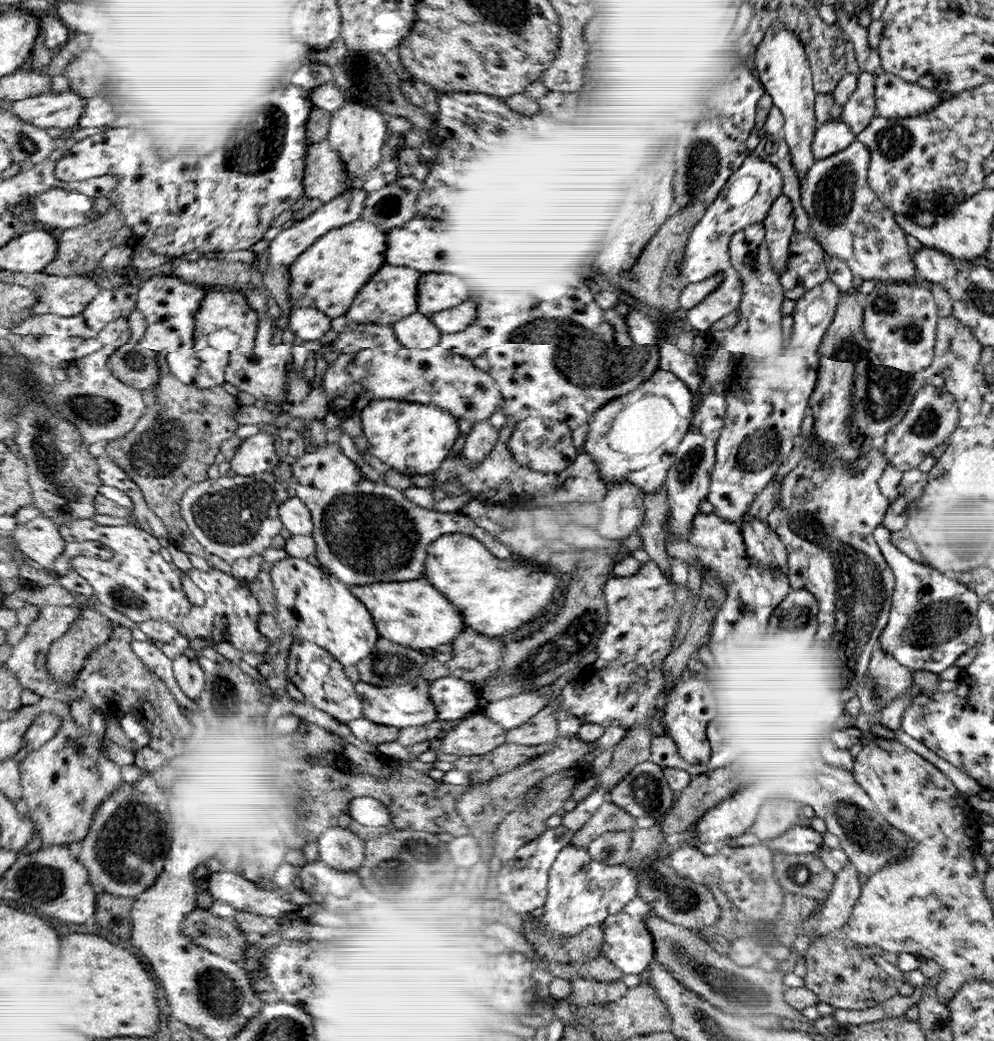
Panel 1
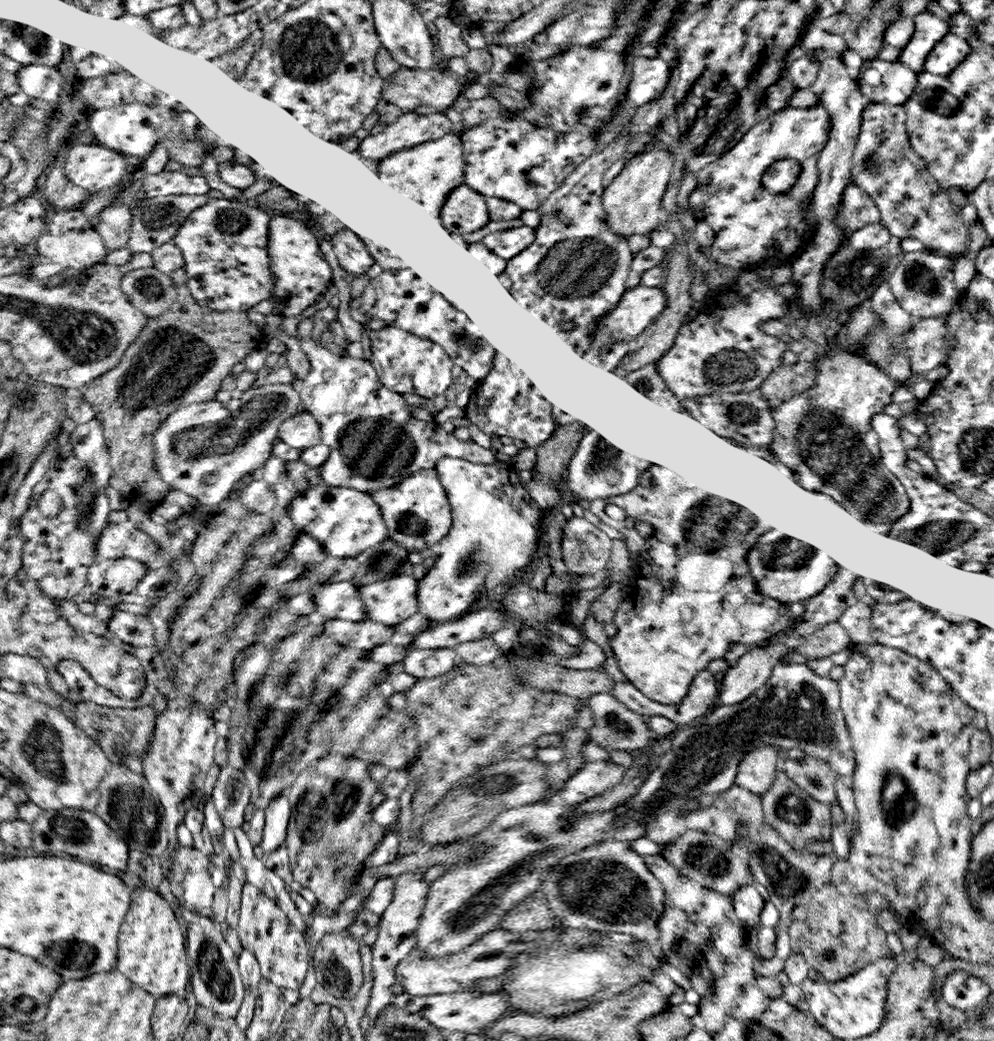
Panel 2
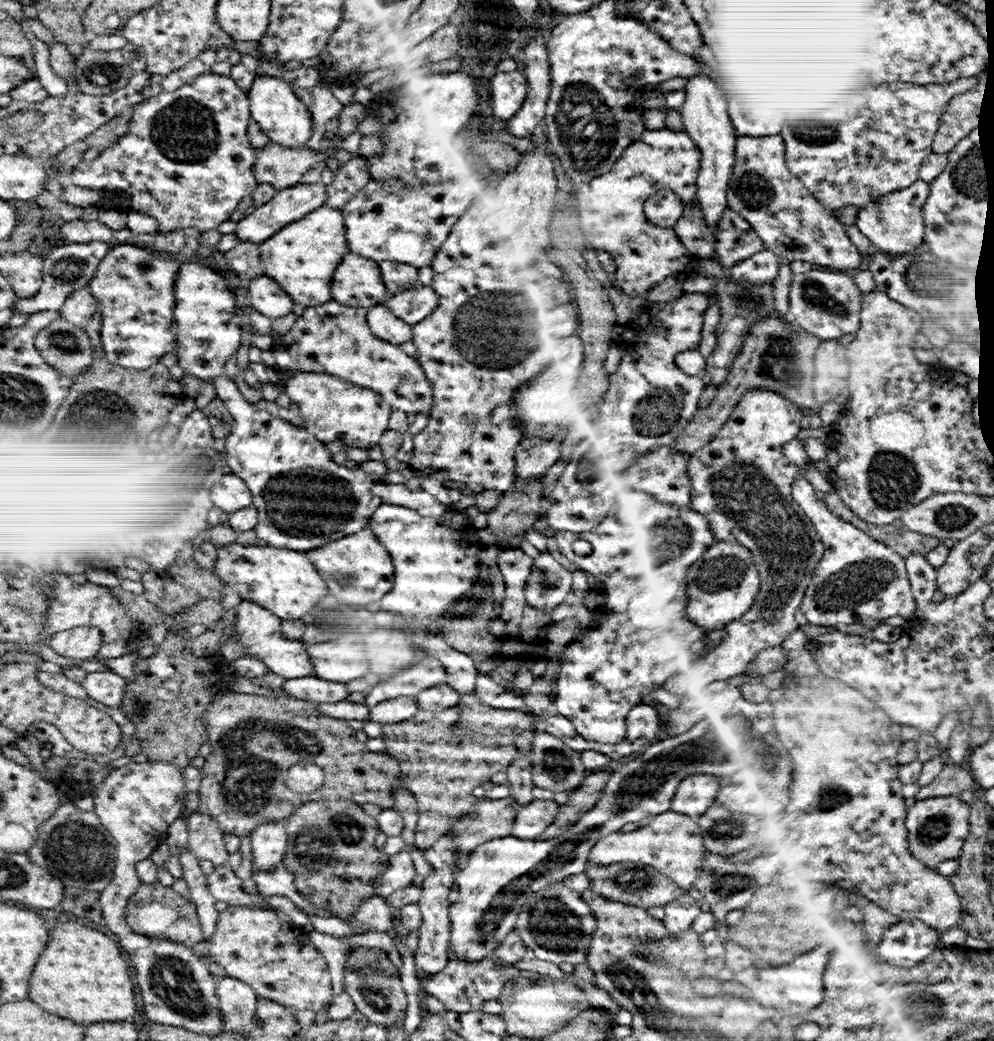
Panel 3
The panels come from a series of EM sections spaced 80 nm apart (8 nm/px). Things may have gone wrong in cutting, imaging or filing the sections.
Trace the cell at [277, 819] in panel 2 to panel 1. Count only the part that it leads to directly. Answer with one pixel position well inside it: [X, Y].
[341, 849]

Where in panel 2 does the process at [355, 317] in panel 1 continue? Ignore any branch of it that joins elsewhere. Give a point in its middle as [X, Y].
[467, 212]

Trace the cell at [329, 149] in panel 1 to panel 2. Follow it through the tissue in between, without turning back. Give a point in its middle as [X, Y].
[411, 87]

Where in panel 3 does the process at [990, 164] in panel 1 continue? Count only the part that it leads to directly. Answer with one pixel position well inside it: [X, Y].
[970, 109]

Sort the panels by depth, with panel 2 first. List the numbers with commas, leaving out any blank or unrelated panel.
2, 3, 1

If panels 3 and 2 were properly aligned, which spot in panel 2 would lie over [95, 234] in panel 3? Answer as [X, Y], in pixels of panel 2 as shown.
[189, 188]

